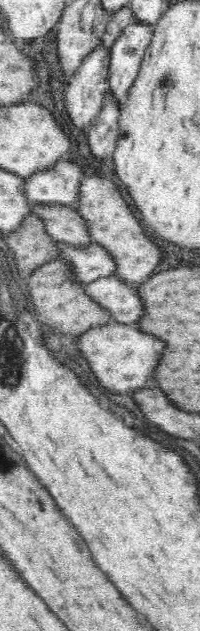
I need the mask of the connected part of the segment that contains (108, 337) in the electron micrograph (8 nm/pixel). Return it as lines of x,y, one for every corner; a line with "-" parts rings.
110,321
100,327
93,327
74,337
79,353
87,359
89,369
105,389
113,393
127,394
133,389
151,385
151,375
163,349
163,341
137,331
131,324

